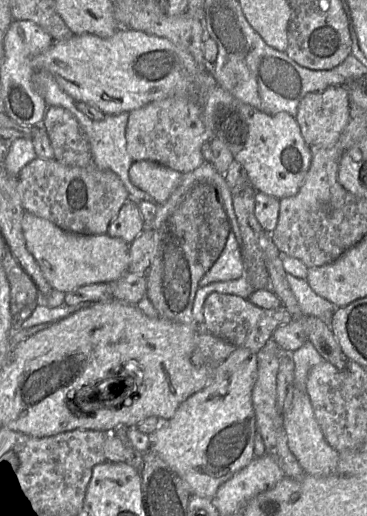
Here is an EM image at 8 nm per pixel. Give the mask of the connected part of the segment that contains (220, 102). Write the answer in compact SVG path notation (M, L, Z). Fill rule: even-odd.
M120 28L114 35L108 38L101 38L93 34L73 35L67 40L53 42L53 44L46 51L34 57L33 66L38 70L46 70L51 73L60 88L68 95L70 95L76 102L83 102L94 106L103 112L106 116L116 115L122 112L129 113L130 111L138 109L150 102L170 97L185 98L193 102L200 108L202 122L204 123L206 129L210 132L211 138L207 142L211 143L215 137L220 139L231 151L233 159L244 167L248 182L255 188L255 190L257 192L261 192L268 196L274 197L277 200L295 195L302 186L305 176L309 170L312 158L310 147L305 143L301 135L300 127L292 115L286 112L269 115L236 99L229 92L217 84L211 70L207 70L204 67L199 67L199 65L194 61L190 54L178 48L168 39L149 35L144 32L131 30L128 28Z

